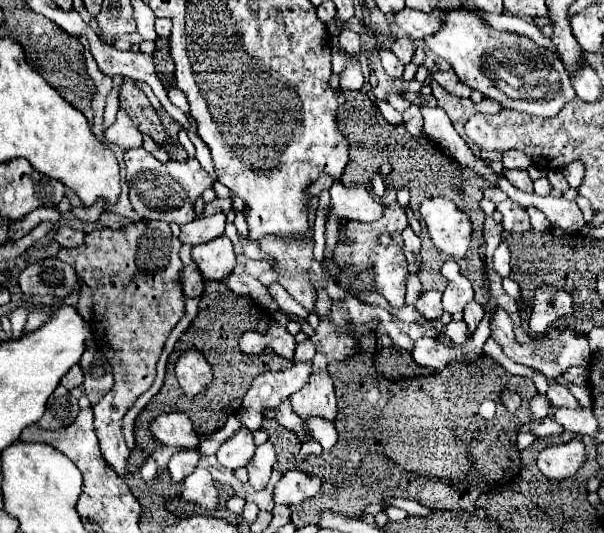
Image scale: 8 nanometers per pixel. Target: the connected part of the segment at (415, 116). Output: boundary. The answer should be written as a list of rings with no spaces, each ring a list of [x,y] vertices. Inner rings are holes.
[[[410,105],[402,113],[402,117],[404,117],[404,127],[412,137],[424,137],[424,127],[422,127],[424,123],[422,123],[422,113],[418,105]]]

